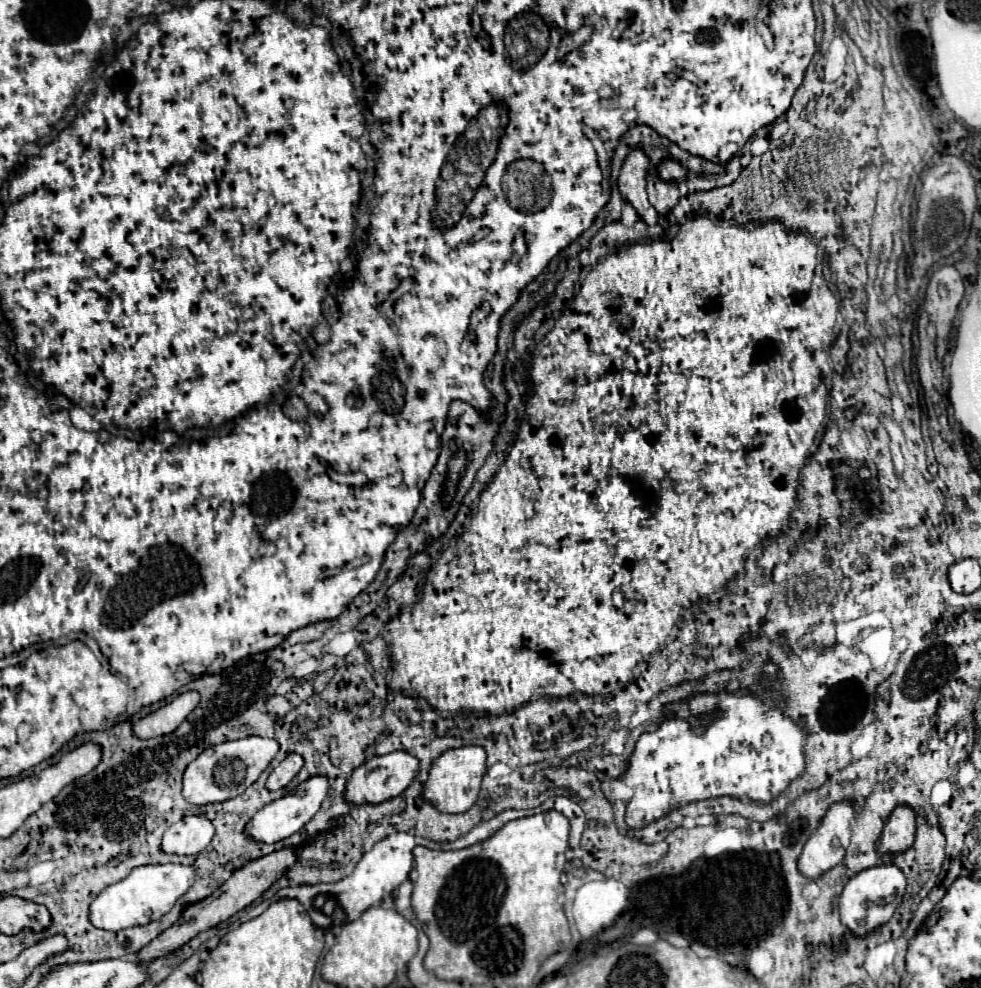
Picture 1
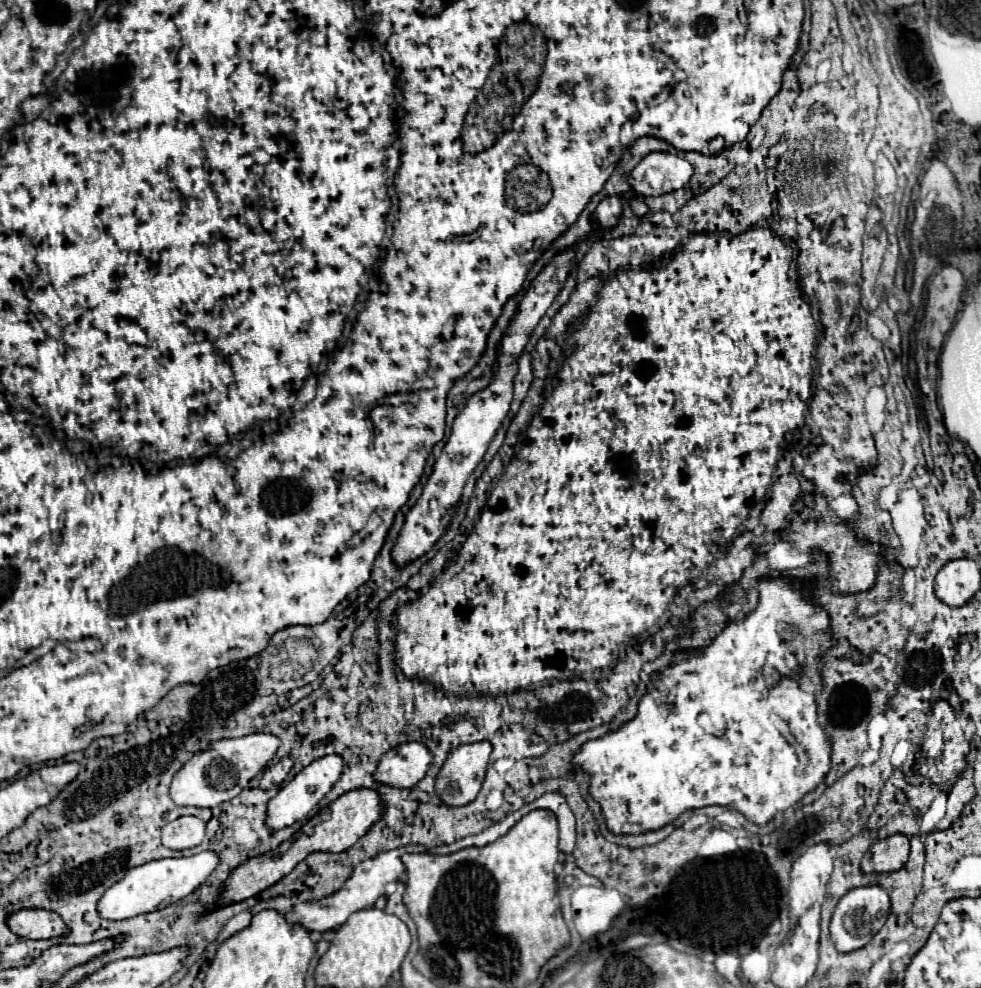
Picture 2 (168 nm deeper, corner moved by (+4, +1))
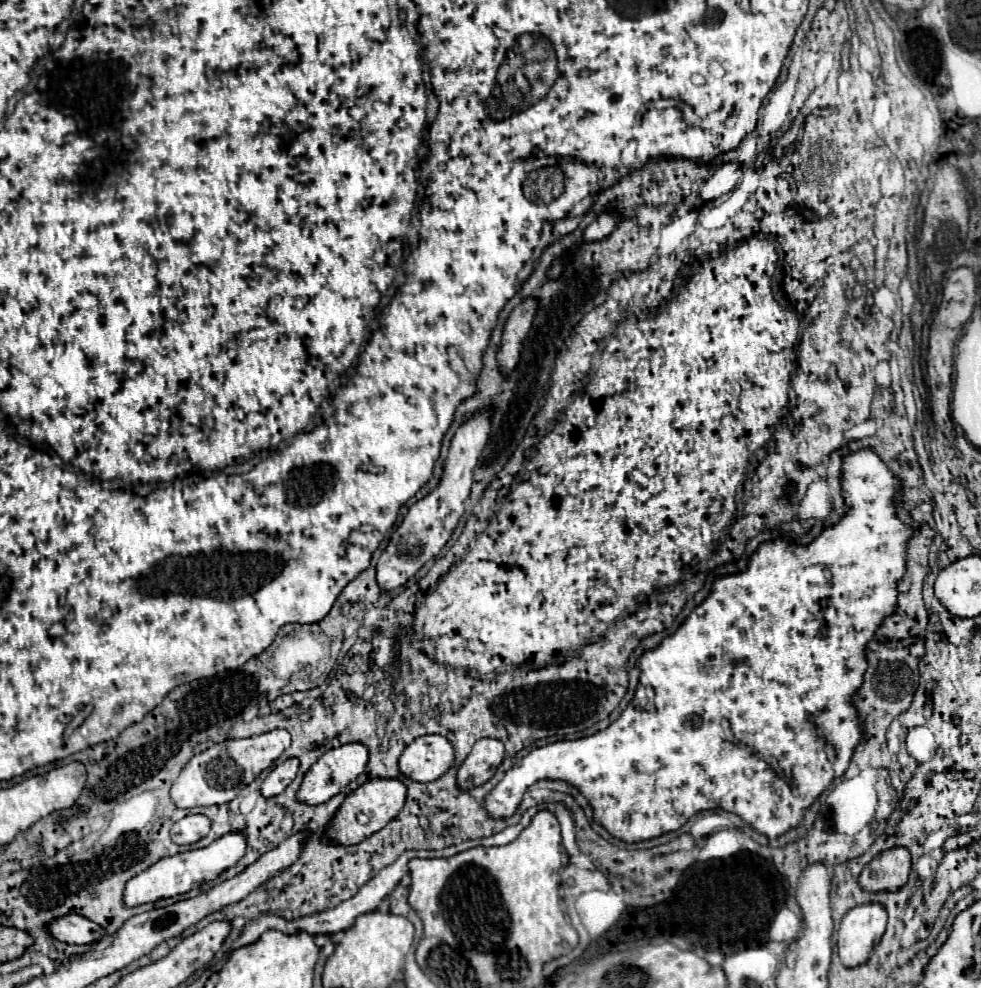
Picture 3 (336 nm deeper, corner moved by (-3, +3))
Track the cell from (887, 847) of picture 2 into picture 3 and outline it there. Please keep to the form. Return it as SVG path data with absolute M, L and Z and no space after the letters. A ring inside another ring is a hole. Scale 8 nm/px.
M902 846L880 852L860 874L864 890L898 890L906 884L910 874L910 852Z

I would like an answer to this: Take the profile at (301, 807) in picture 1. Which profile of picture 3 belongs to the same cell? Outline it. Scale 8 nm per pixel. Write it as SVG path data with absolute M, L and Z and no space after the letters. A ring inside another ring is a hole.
M352 742L352 744L344 744L340 748L328 750L316 764L310 766L310 770L304 774L304 780L296 792L298 802L302 804L310 804L310 806L318 806L328 802L332 796L336 796L346 784L350 784L354 778L358 778L368 762L368 750L364 744Z

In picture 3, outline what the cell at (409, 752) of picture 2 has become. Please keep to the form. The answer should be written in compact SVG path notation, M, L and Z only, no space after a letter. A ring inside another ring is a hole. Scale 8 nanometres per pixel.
M420 736L400 756L400 772L414 782L440 778L454 762L454 748L444 736Z

